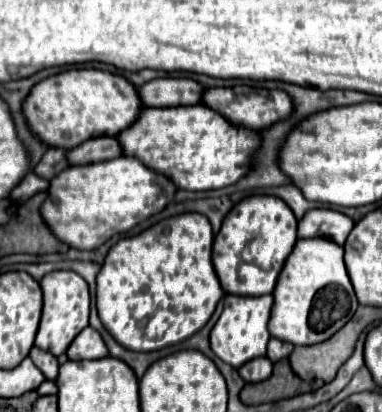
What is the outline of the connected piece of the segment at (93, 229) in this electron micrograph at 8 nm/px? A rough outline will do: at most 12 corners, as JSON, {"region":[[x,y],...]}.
{"region":[[139,160],[69,166],[39,212],[95,250],[161,212],[177,188]]}

